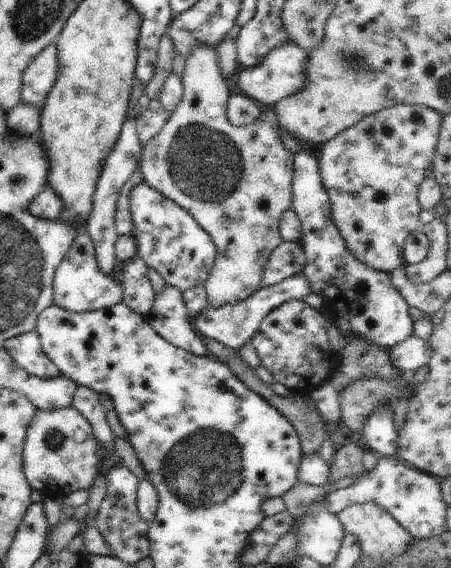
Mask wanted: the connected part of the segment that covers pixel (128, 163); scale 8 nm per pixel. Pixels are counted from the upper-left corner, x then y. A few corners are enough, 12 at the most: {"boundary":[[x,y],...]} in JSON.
{"boundary":[[136,120],[124,121],[93,194],[86,232],[104,276],[116,277],[120,189],[143,146]]}

